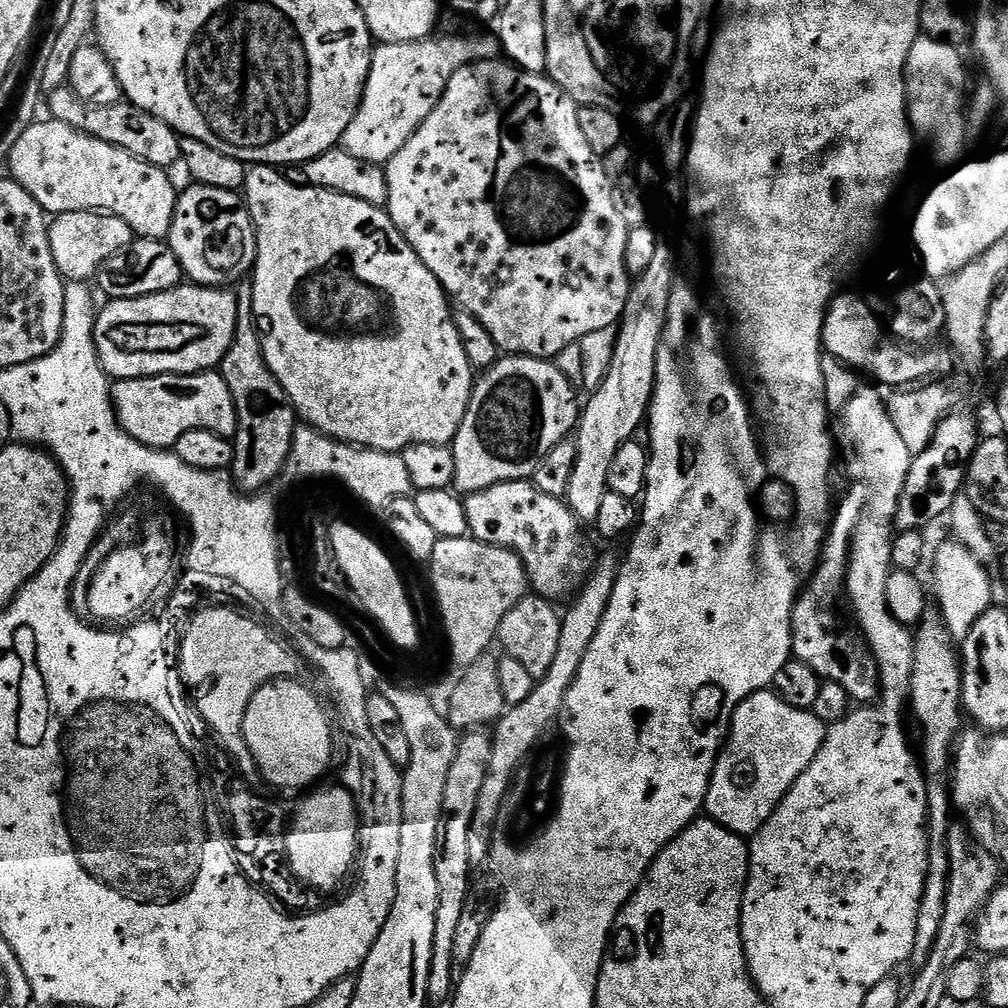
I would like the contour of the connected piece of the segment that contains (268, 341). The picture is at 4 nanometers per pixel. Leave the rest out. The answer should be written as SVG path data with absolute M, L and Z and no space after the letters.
M272 166L253 167L244 177L242 193L248 216L252 219L252 228L256 231L256 261L252 264L252 316L256 319L254 328L258 333L260 354L293 413L299 419L301 416L304 419L301 421L307 427L315 428L330 440L357 448L370 448L373 452L400 454L411 444L451 445L468 405L468 397L472 394L474 369L465 358L464 349L455 333L451 333L446 325L449 305L444 289L428 275L411 251L399 252L388 241L387 234L380 232L379 226L372 221L373 205L369 201L350 198L325 188L291 184L276 172L279 171Z

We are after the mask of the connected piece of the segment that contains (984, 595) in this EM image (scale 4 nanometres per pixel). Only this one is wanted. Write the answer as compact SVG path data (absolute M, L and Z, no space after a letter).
M953 538L947 540L936 552L936 561L932 564L932 576L936 579L936 592L940 595L938 601L940 617L944 619L953 641L963 642L966 634L970 634L974 622L982 618L987 608L993 607L991 600L993 577L988 568L970 554L966 546Z

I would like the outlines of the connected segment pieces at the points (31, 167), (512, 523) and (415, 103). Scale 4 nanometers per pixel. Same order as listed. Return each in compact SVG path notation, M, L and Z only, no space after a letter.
M44 118L41 124L29 123L28 128L14 142L12 152L6 157L11 179L22 186L48 214L62 212L86 212L99 210L110 216L117 216L137 237L145 240L164 240L170 228L172 214L178 195L168 181L169 173L162 168L142 162L106 142L77 128L66 126L51 118Z
M511 480L467 493L462 500L462 511L471 539L515 552L535 595L557 602L583 588L590 571L590 556L588 560L584 553L581 525L561 497L540 491L528 480Z
M491 34L468 36L465 40L460 36L444 36L441 40L436 39L382 44L373 47L373 52L371 49L360 99L346 126L344 136L339 142L339 147L343 151L369 166L387 165L388 160L394 158L394 154L398 154L398 150L402 150L404 143L416 133L416 127L431 114L433 106L444 93L444 87L448 84L449 78L468 64L477 64L483 60L493 59L498 52L496 38Z

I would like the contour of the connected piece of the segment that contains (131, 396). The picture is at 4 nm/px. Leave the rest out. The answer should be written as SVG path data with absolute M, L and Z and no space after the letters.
M216 370L195 372L192 376L140 376L137 380L117 380L111 385L110 397L117 424L123 432L147 448L171 449L178 442L178 438L182 438L182 434L195 428L229 438L236 434L234 404L224 379Z

